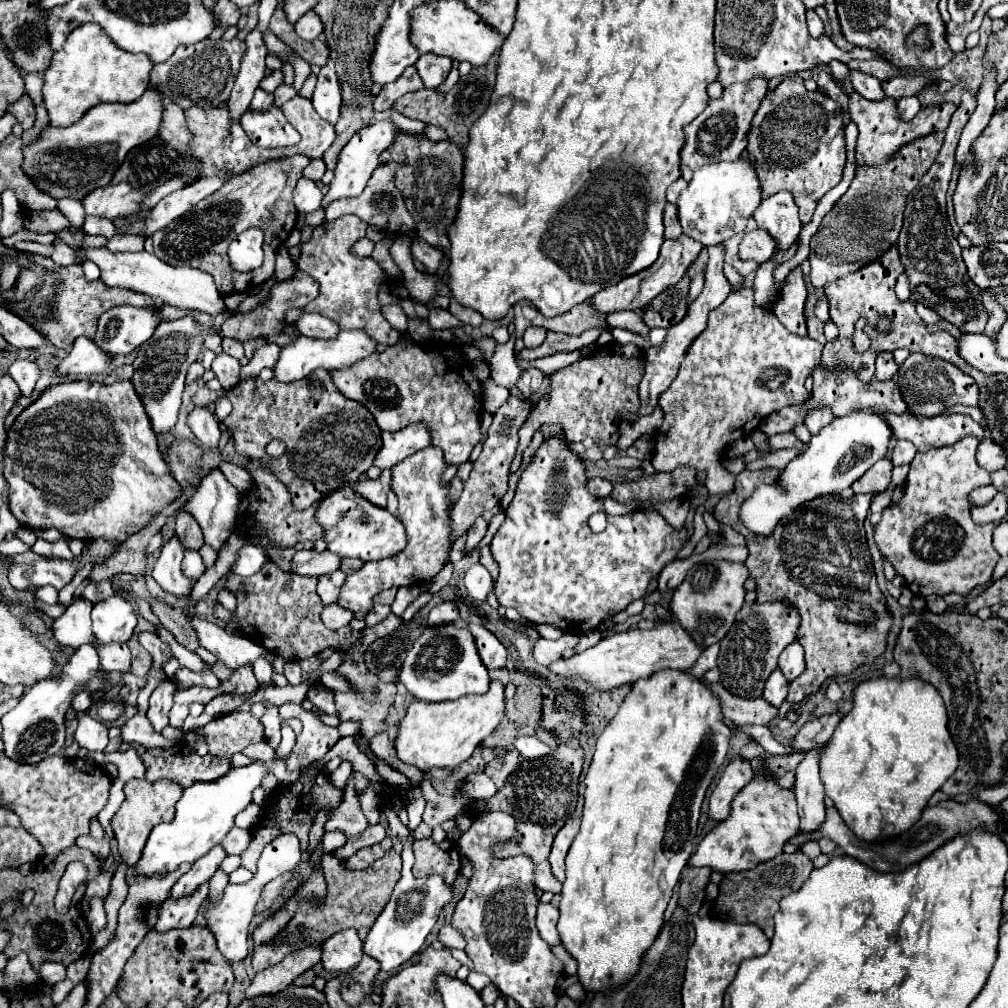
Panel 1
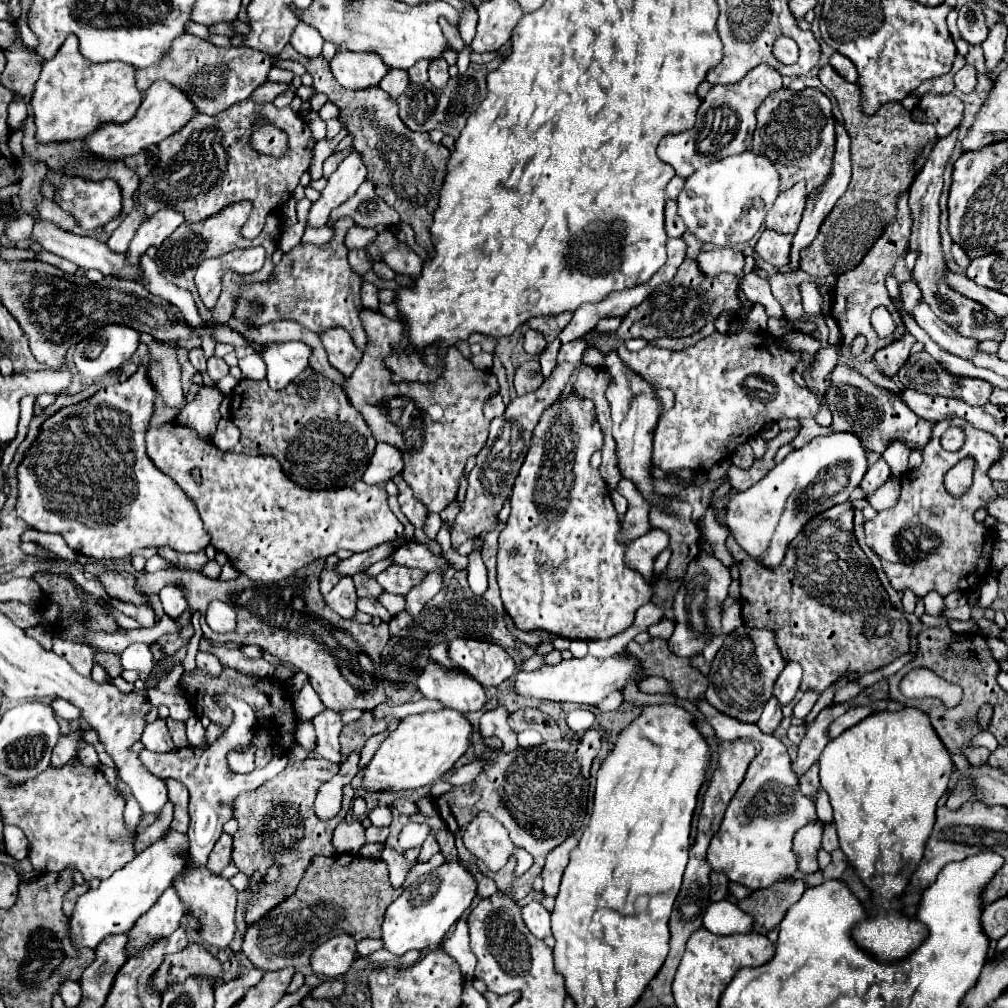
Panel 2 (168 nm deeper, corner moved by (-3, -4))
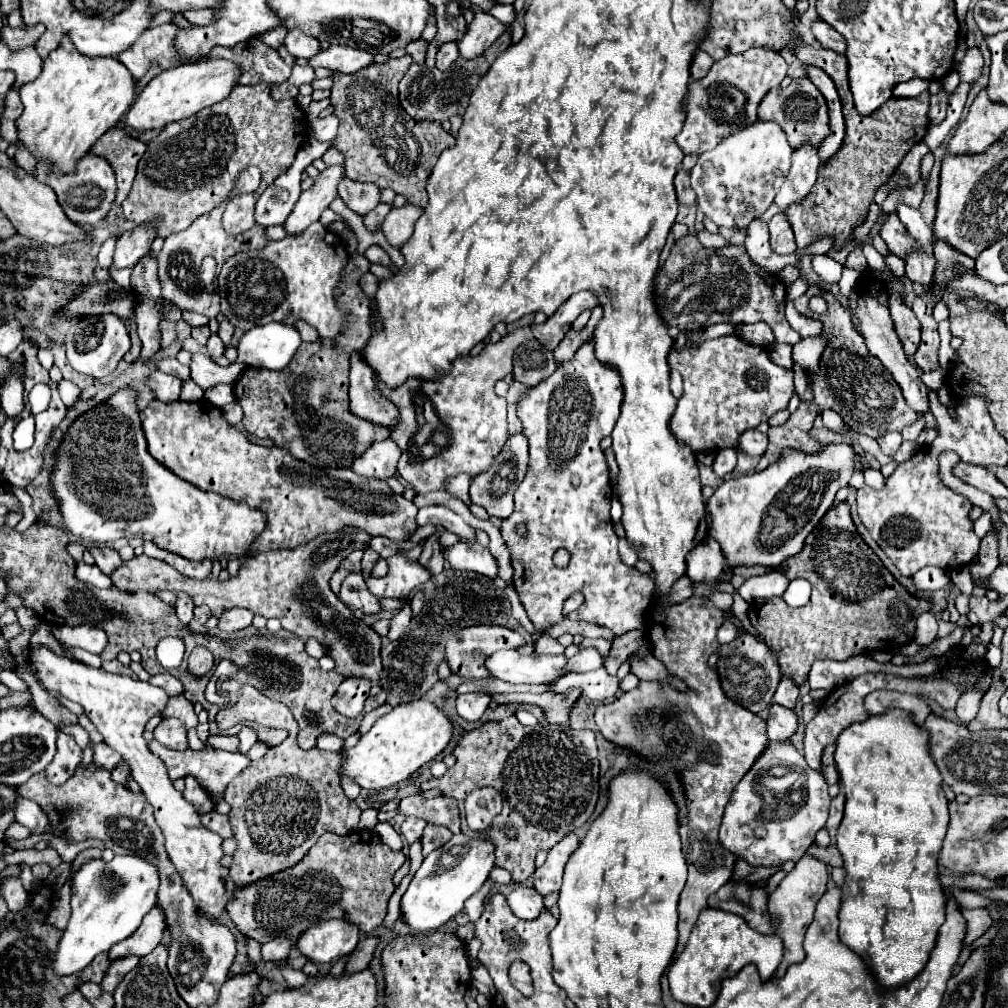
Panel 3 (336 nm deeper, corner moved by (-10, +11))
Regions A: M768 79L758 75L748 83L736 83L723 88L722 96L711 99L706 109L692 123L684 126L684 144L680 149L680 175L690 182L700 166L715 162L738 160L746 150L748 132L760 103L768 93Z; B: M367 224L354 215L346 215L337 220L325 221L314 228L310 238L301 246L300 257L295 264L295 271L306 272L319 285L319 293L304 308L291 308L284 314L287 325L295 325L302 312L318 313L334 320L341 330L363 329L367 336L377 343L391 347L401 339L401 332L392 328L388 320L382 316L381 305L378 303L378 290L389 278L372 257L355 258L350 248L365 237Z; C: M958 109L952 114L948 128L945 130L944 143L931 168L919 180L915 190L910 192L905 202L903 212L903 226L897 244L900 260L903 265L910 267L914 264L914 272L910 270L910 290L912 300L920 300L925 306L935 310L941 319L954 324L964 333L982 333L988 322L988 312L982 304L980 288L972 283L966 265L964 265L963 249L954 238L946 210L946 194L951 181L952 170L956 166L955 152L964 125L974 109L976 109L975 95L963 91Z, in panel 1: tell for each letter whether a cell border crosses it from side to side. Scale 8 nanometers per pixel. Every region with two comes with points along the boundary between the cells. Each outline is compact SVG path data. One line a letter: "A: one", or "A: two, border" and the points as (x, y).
A: one
B: one
C: one

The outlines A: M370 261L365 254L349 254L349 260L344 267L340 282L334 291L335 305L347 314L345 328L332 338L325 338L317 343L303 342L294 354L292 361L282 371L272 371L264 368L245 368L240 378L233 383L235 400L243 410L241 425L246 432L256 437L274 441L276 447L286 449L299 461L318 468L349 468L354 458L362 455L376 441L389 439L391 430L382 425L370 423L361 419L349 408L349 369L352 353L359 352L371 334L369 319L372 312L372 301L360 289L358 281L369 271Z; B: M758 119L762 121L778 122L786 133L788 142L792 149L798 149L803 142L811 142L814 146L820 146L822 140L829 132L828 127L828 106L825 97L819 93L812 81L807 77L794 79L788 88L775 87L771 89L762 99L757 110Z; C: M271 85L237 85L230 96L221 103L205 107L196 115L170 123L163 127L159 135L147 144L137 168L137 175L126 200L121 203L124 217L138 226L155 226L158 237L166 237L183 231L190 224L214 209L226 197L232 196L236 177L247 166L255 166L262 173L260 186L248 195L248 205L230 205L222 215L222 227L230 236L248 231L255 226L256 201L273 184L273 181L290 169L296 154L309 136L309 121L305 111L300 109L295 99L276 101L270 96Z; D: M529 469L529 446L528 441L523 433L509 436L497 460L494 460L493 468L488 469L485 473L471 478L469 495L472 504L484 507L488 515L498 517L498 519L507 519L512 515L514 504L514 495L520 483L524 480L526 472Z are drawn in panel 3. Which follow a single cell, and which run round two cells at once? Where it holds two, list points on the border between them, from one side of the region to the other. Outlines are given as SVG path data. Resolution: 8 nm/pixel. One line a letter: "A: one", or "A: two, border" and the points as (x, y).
A: one
B: one
C: one
D: one

